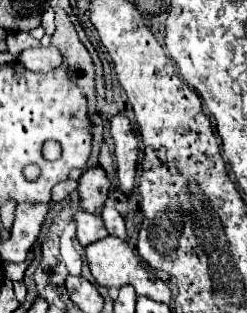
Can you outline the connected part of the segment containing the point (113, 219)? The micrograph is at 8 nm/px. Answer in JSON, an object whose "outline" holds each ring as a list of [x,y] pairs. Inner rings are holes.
{"outline":[[[103,207],[101,209],[101,217],[105,221],[105,227],[111,235],[119,237],[119,239],[125,239],[125,223],[123,223],[123,217],[119,215],[117,209],[113,207]]]}

